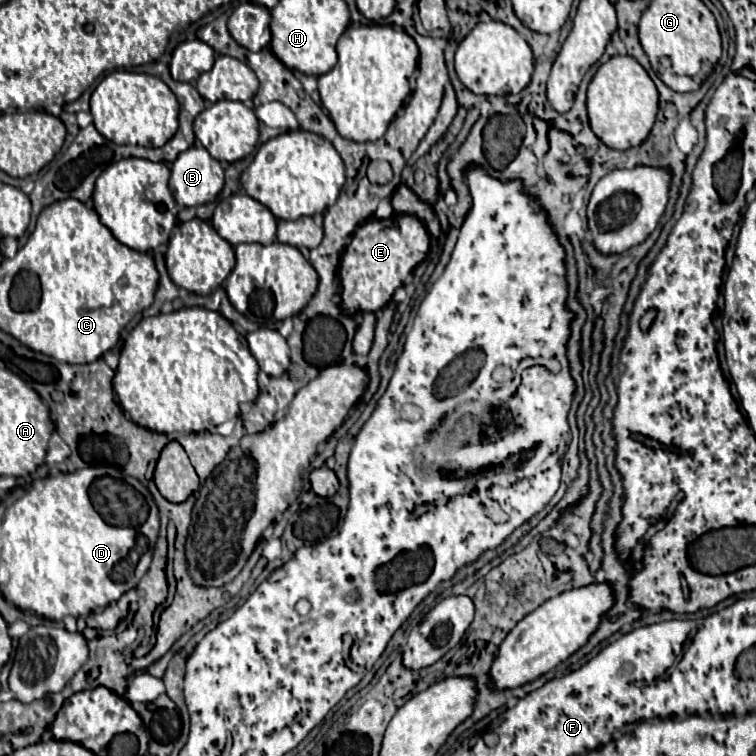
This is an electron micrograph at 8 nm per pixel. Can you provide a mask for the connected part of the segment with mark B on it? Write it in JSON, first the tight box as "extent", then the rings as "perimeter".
{"extent":[170,146,224,206],"perimeter":[[[192,146],[172,164],[170,192],[180,206],[214,202],[224,186],[224,168],[206,148]]]}

